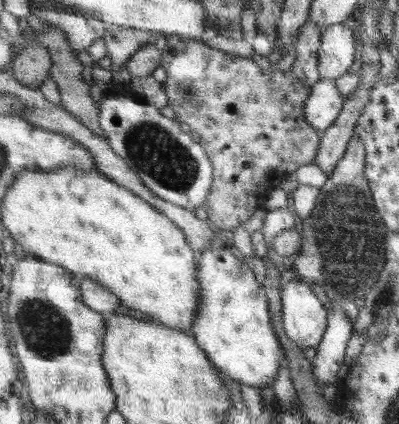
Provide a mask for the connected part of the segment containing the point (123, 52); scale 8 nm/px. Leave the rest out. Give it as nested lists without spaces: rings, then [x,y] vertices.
[[[109,24],[104,39],[109,47],[109,57],[112,60],[113,75],[124,70],[124,66],[148,44],[165,43],[168,33],[150,32],[145,29],[126,28],[118,24]]]

